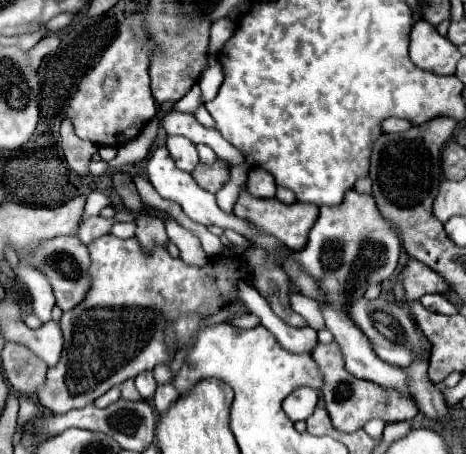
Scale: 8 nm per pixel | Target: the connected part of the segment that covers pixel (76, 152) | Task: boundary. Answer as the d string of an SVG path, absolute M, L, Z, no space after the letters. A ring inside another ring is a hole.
M63 118L63 122L61 122L61 140L63 140L61 146L63 146L63 152L65 152L67 164L81 176L89 174L87 167L92 156L98 152L98 146L77 138L69 118Z

